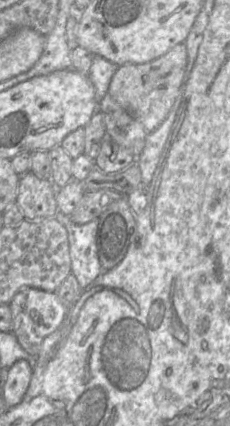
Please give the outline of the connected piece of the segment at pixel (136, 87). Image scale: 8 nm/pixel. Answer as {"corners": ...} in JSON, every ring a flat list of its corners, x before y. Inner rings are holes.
{"corners":[[183,42,153,61,119,66,111,79,108,93,150,133,160,126,171,111,183,84,187,61,187,46]]}

